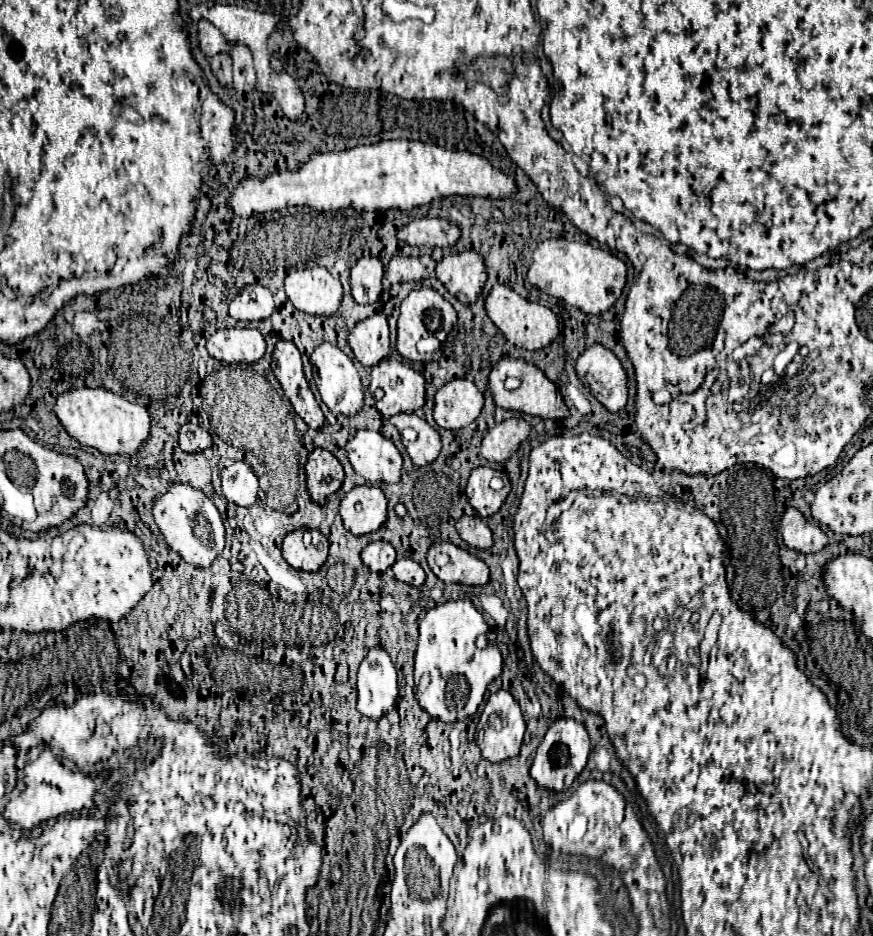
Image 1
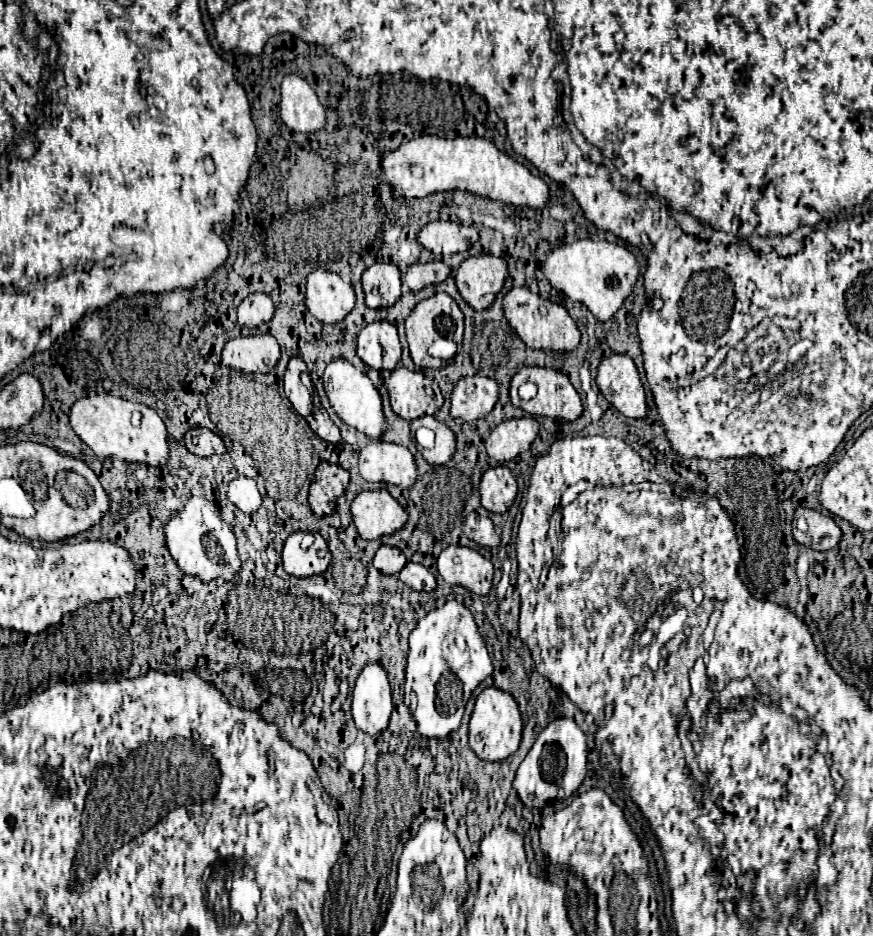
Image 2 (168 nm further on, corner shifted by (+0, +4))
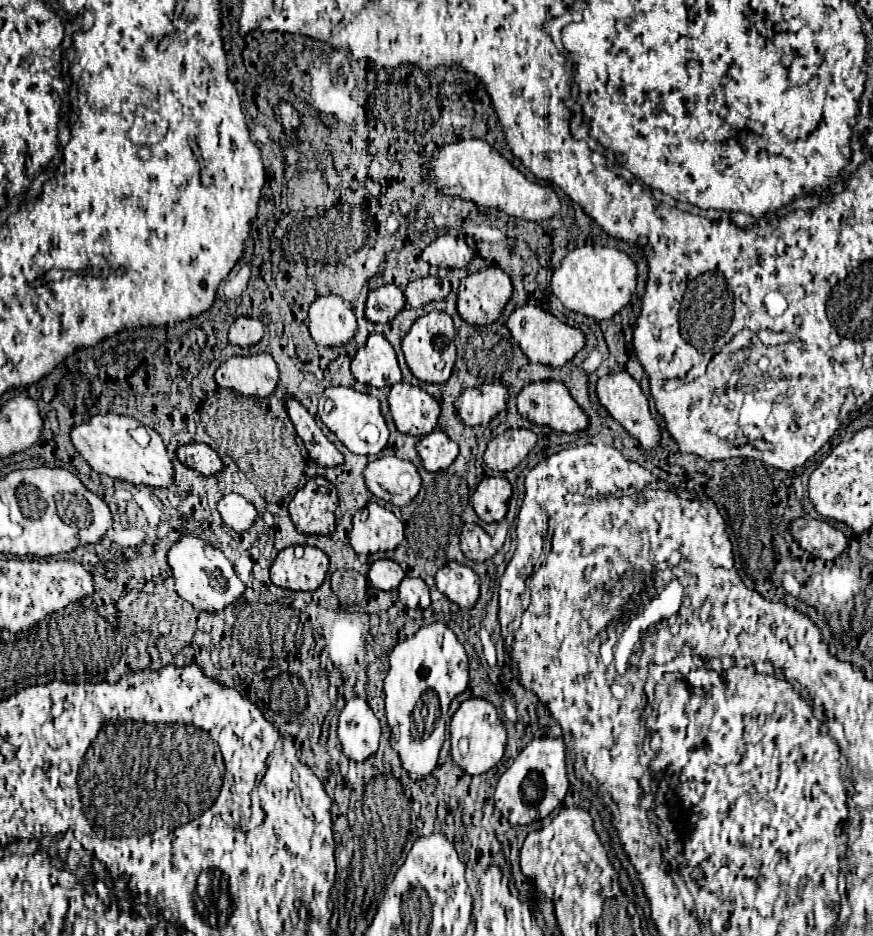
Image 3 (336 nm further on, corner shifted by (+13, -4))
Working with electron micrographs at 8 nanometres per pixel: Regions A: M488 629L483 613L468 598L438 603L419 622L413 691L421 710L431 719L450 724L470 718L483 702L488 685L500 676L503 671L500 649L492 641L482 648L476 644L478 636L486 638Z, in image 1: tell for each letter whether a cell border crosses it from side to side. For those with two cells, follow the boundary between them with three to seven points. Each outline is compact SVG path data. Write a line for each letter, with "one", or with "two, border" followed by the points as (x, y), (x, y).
A: one

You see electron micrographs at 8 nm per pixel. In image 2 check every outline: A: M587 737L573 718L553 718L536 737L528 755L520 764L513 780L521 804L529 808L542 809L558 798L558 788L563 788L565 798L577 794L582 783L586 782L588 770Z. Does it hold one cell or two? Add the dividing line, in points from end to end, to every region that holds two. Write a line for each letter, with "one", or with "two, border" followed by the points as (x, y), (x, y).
A: one

